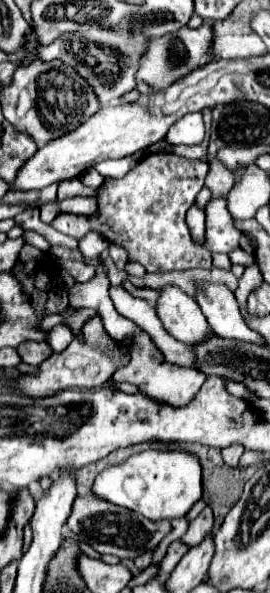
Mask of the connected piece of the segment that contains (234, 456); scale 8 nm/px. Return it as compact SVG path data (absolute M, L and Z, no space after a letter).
M229 446L229 448L223 448L221 454L223 454L223 458L225 458L225 464L237 466L237 462L239 462L239 458L241 458L241 454L243 454L243 448L241 448L241 446Z

